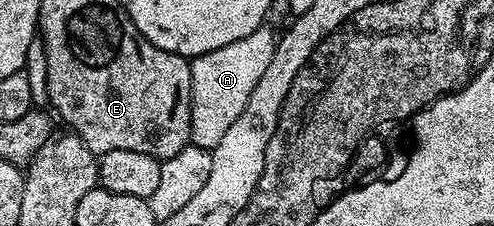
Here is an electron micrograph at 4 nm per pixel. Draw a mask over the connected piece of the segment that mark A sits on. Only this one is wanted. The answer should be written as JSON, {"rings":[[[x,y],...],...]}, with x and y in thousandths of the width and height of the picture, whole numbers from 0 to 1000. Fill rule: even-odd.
{"rings":[[[530,111],[516,146],[500,146],[500,164],[484,164],[484,181],[451,199],[451,217],[427,217],[427,235],[401,243],[385,274],[391,425],[383,606],[389,646],[429,659],[451,624],[460,571],[468,571],[484,500],[500,482],[516,376],[524,376],[532,323],[540,323],[540,288],[549,288],[549,252],[557,252],[561,177],[545,111]]]}

